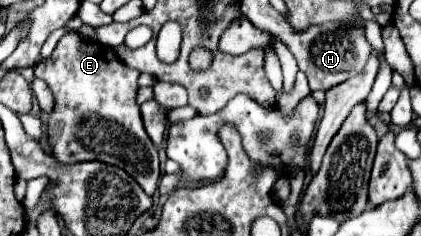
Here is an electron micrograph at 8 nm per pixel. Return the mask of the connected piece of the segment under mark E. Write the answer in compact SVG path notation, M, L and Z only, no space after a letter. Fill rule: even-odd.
M67 33L65 37L61 37L61 41L57 43L57 47L55 47L55 51L47 57L47 59L41 59L39 61L39 65L35 65L33 67L35 69L35 77L39 77L39 79L43 79L47 85L49 85L49 89L53 91L53 99L55 99L55 105L53 105L53 111L49 113L49 133L47 133L47 139L49 139L49 143L51 143L51 149L53 149L53 155L55 155L55 159L59 161L59 163L81 163L81 161L105 161L105 163L111 163L111 165L117 165L117 167L123 167L141 187L143 187L143 191L147 193L147 195L153 195L155 193L155 189L157 189L157 183L159 183L159 159L157 159L157 149L155 149L155 145L151 143L151 139L147 137L147 133L145 133L145 129L143 129L143 121L141 121L141 113L139 113L139 105L137 105L137 101L135 101L135 95L137 95L137 77L139 77L139 73L135 71L135 69L131 69L131 67L127 67L127 65L123 65L123 61L115 55L115 51L111 49L111 47L107 47L107 45L103 45L103 43L99 43L99 41L85 41L83 37L79 37L77 33Z

